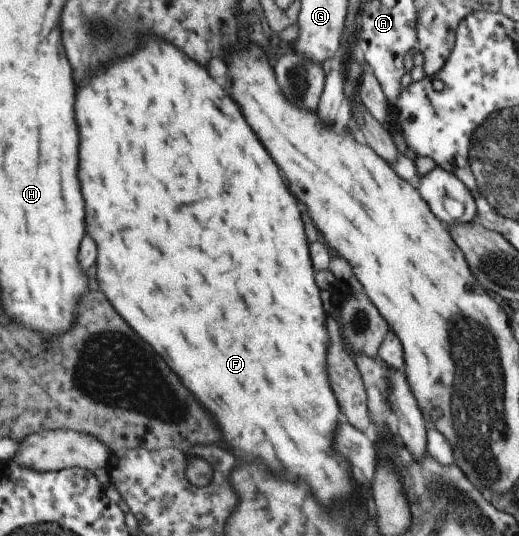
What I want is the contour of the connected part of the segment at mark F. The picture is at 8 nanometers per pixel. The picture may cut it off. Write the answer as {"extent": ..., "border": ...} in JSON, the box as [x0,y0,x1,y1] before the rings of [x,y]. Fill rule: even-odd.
{"extent":[78,37,356,505],"border":[[[152,37],[146,41],[142,51],[120,59],[114,67],[102,67],[86,79],[86,83],[78,85],[78,127],[82,127],[82,193],[86,195],[86,229],[100,247],[98,281],[102,291],[106,291],[106,297],[114,307],[118,307],[118,311],[122,311],[122,317],[138,331],[138,335],[142,335],[172,365],[176,375],[180,375],[186,387],[194,391],[202,405],[212,411],[212,417],[218,423],[224,441],[232,445],[232,451],[242,449],[246,457],[260,457],[274,475],[290,481],[304,479],[322,505],[350,499],[356,493],[356,487],[350,479],[348,463],[332,459],[332,433],[338,425],[338,405],[324,371],[328,335],[302,217],[296,199],[288,193],[278,173],[278,167],[244,123],[238,107],[228,95],[224,95],[200,63],[176,45],[166,43],[166,39]]]}

